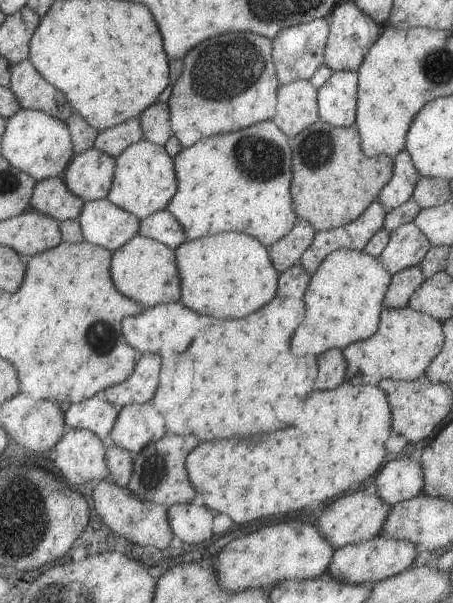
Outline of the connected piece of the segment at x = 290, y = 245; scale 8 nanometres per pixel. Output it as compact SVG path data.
M298 220L287 235L267 247L271 264L277 274L300 262L301 255L311 245L315 233L307 221Z

